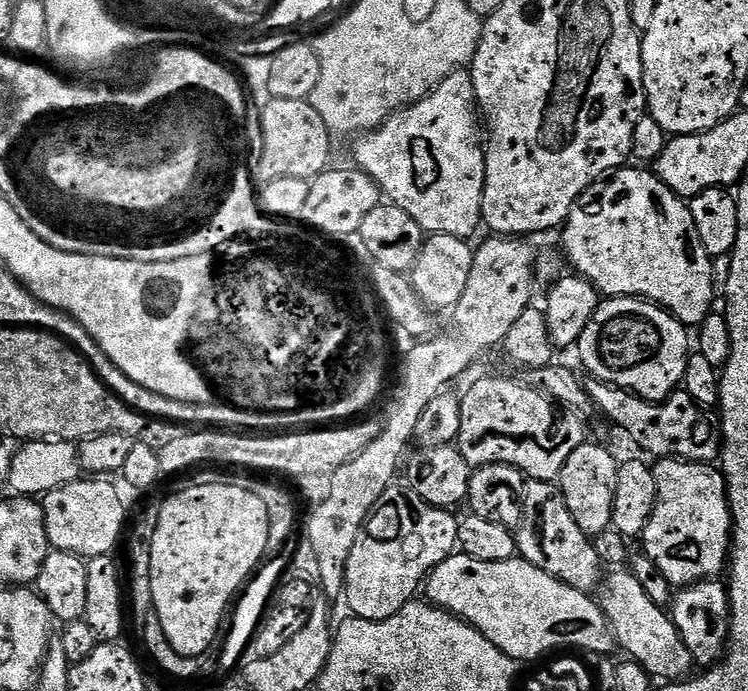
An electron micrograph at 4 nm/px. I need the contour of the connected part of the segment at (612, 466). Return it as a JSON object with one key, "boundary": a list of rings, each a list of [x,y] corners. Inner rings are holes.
{"boundary":[[[593,442],[578,446],[562,466],[558,477],[560,493],[566,498],[566,506],[570,506],[574,522],[578,522],[578,530],[582,530],[590,538],[595,538],[612,528],[619,469],[620,464],[612,457],[611,450]]]}

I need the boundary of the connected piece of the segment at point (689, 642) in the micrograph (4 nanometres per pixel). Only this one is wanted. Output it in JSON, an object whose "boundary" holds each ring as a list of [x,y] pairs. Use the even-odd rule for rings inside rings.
{"boundary":[[[719,579],[700,580],[681,587],[672,597],[670,615],[682,642],[686,642],[686,650],[690,650],[697,665],[712,666],[723,657],[730,635],[732,605],[728,602],[727,587]]]}

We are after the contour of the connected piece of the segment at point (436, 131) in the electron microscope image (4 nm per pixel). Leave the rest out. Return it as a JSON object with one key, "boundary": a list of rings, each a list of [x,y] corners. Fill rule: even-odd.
{"boundary":[[[471,71],[452,72],[435,90],[407,108],[393,112],[379,128],[363,133],[356,142],[355,167],[374,178],[381,193],[406,210],[424,233],[472,238],[476,227],[481,227],[486,140],[482,135],[482,113],[476,103]]]}

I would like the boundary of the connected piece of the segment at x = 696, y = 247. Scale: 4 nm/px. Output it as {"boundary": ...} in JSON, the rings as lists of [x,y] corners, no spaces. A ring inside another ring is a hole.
{"boundary":[[[644,166],[632,167],[619,169],[603,185],[605,188],[601,192],[593,191],[577,200],[562,225],[564,252],[576,267],[573,269],[605,297],[643,298],[671,312],[681,324],[698,326],[714,311],[712,299],[718,296],[712,277],[713,257],[709,256],[706,246],[702,246],[702,238],[698,238],[698,226],[694,226],[691,207],[672,193],[670,186],[662,183],[655,171],[648,169],[647,172]]]}

